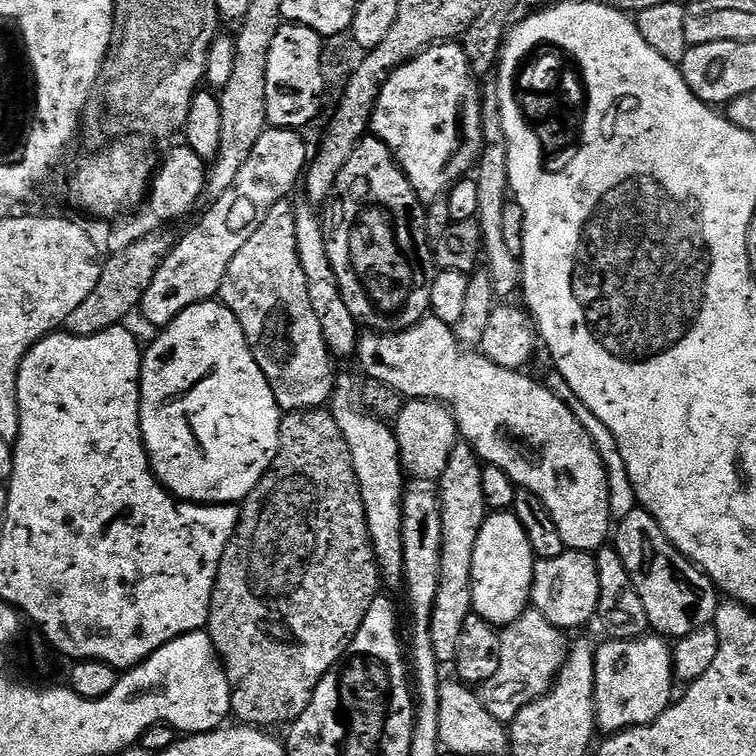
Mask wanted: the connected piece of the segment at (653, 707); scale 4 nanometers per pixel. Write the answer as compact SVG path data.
M648 634L639 640L605 639L604 645L596 648L596 726L601 733L615 734L624 732L627 728L646 726L654 722L673 703L672 684L672 650L669 641L659 634Z

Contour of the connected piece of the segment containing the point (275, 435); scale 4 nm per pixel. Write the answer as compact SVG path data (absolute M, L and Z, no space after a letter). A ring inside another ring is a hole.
M207 302L196 305L190 305L188 309L182 310L159 334L160 337L153 342L152 345L147 345L146 351L142 356L140 365L140 432L144 436L144 449L148 451L148 461L152 463L152 472L156 475L157 480L172 493L178 500L191 502L194 504L235 504L239 505L248 497L254 490L254 486L258 486L258 482L268 472L268 467L274 462L274 458L280 449L280 421L282 419L282 409L278 406L278 402L274 398L274 390L270 386L270 382L266 378L266 374L262 374L262 370L258 366L258 362L254 358L254 354L250 350L250 346L246 342L246 334L242 330L242 326L238 322L238 318L234 318L234 314L226 305L219 302Z

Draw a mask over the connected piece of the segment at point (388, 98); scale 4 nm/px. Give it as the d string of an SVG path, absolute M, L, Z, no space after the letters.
M460 42L434 44L388 74L388 81L382 86L376 108L372 111L370 132L386 142L403 172L412 172L410 186L414 186L425 206L439 201L452 189L452 185L465 179L475 169L480 151L484 149L481 99L481 85Z

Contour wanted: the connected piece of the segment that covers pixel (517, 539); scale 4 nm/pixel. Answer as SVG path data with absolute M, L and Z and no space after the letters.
M512 510L492 512L485 516L484 525L478 534L478 542L474 546L474 562L472 563L472 611L488 624L505 626L514 623L523 612L530 608L532 599L532 575L536 569L537 558L533 555L530 539L522 522Z

